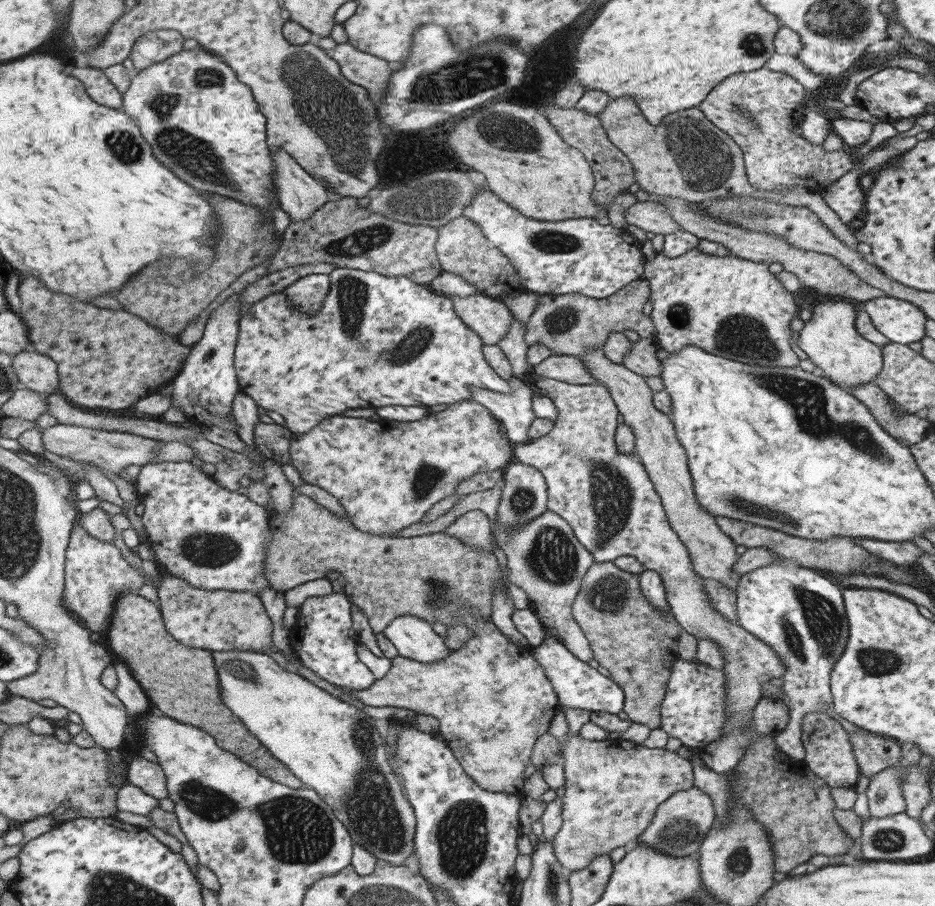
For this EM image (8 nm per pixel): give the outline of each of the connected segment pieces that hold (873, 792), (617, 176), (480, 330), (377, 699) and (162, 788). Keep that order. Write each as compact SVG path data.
M903 745L898 761L890 767L875 774L867 784L866 797L870 816L883 818L887 815L899 814L906 807L901 789L901 771L917 764L919 749L915 745Z
M551 106L551 108L547 108L545 116L560 139L566 142L569 147L576 148L588 162L594 178L594 185L590 194L593 202L608 206L622 190L626 190L630 184L633 184L632 164L618 148L609 142L597 115L587 114L574 108Z
M473 294L467 297L451 297L448 296L453 312L457 315L463 324L470 328L475 334L482 338L483 344L497 344L508 331L512 315L510 311L502 304L482 294Z
M462 606L458 608L456 612L452 612L452 623L454 626L463 624L475 632L475 637L471 637L465 641L465 645L462 645L458 649L453 649L448 652L448 655L439 662L415 662L410 658L397 656L391 658L391 666L382 678L375 681L374 685L371 685L367 691L355 691L352 695L356 697L360 702L367 706L394 706L395 708L411 709L417 715L433 716L439 724L436 732L439 732L442 740L446 746L453 753L453 757L462 766L462 770L465 772L467 777L471 778L477 787L481 787L482 790L491 792L505 792L507 794L514 794L514 792L523 793L524 780L521 779L523 775L523 768L530 763L531 750L533 744L537 741L537 738L541 734L548 730L552 716L556 714L559 704L556 699L556 694L552 691L550 682L545 678L543 669L535 662L532 657L531 651L533 646L517 646L512 642L509 642L505 638L500 630L489 620L482 620L474 608L470 606Z
M140 754L132 759L126 769L126 780L131 785L139 786L151 796L167 798L167 776L158 763L143 758Z

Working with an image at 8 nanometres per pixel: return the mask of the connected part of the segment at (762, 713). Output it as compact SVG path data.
M761 697L752 713L752 723L759 734L774 735L789 722L787 707L780 699Z

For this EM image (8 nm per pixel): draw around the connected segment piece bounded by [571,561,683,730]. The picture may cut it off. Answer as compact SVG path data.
M612 561L593 563L583 575L579 592L571 605L571 616L579 625L592 650L592 659L608 670L610 679L624 694L622 711L633 723L647 726L650 730L660 724L660 702L664 697L670 668L678 657L678 636L681 627L672 613L657 610L642 595L638 575L619 570Z

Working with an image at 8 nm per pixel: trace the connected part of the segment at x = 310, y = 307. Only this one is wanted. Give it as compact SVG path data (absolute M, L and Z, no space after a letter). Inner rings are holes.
M311 272L309 276L301 278L286 288L289 303L295 305L304 314L316 314L321 311L323 303L331 293L331 277L320 272Z

